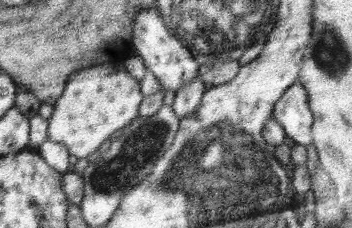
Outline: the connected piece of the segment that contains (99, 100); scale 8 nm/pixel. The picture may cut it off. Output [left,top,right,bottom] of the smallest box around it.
[47,63,143,159]

